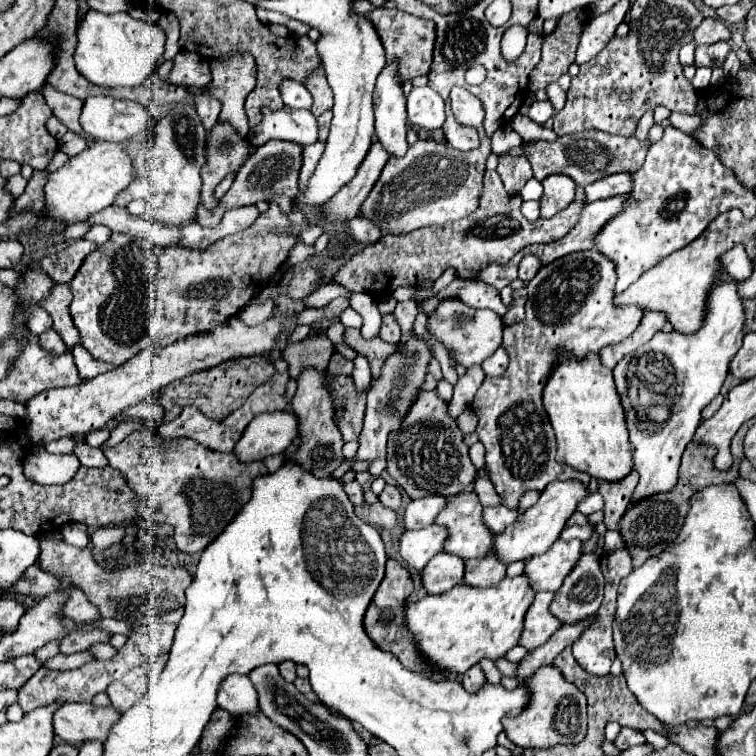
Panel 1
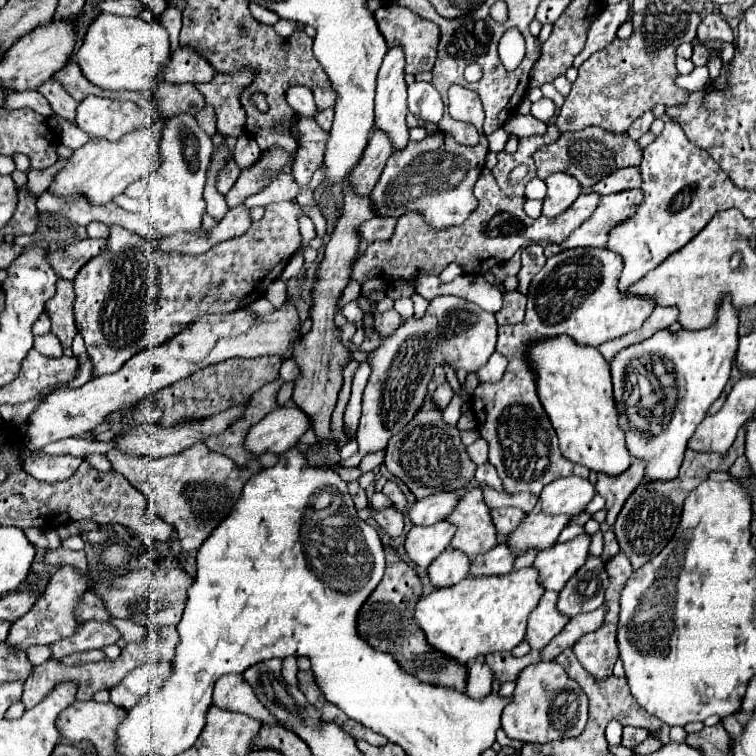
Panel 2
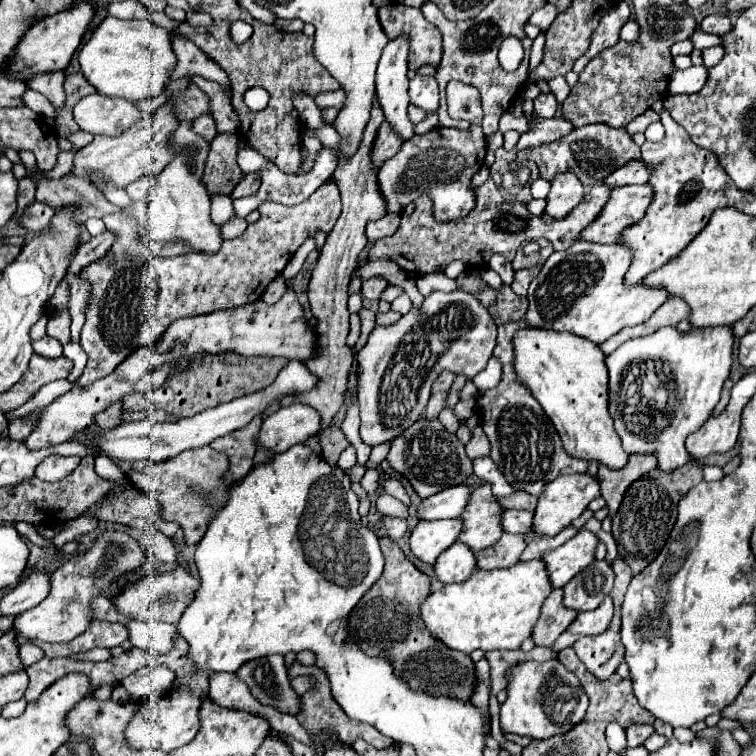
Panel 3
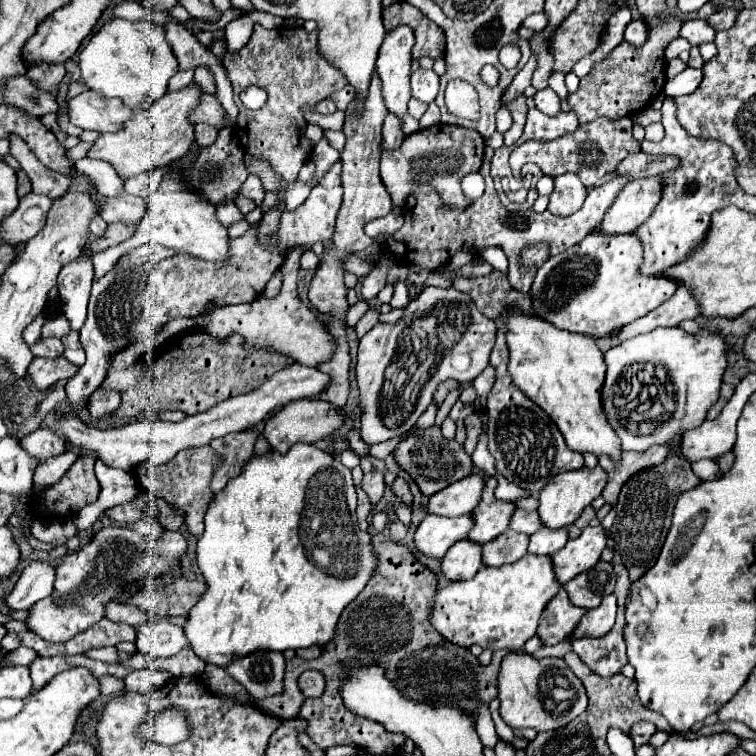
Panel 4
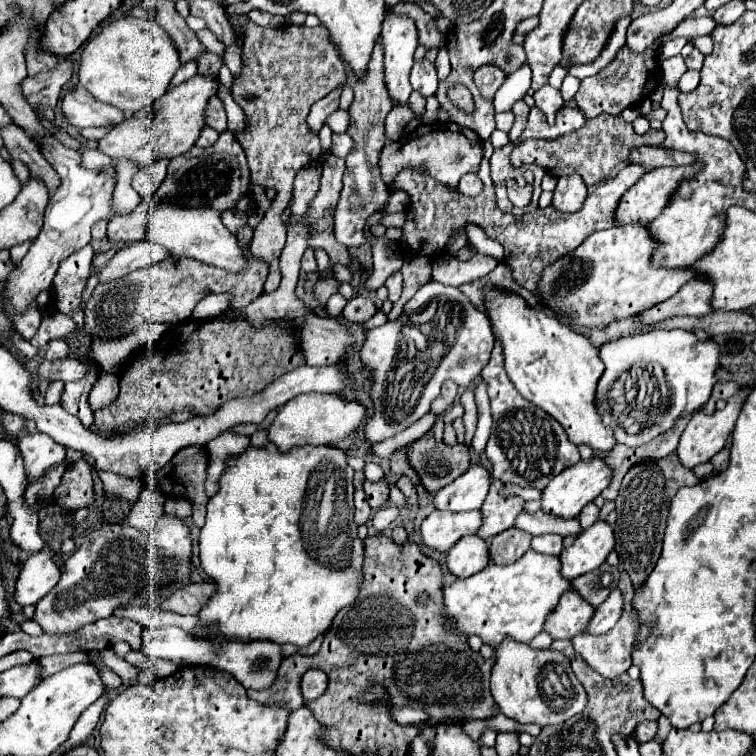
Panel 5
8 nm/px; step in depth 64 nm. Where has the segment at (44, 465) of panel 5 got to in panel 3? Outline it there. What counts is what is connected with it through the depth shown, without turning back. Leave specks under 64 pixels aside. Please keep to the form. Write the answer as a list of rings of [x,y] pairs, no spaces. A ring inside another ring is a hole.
[[[286,286],[284,296],[276,304],[266,304],[264,300],[256,300],[252,304],[244,304],[240,308],[220,310],[194,318],[180,318],[172,322],[172,326],[164,332],[164,336],[152,346],[136,348],[122,364],[116,366],[112,374],[94,382],[90,388],[70,390],[58,396],[46,412],[42,414],[36,430],[24,440],[28,450],[42,450],[54,444],[68,442],[76,432],[94,424],[94,414],[104,410],[116,400],[130,392],[148,392],[156,390],[164,384],[170,374],[172,360],[186,360],[194,354],[202,352],[238,352],[244,356],[284,356],[288,360],[308,362],[318,354],[318,340],[314,326],[308,324],[304,316],[304,308],[298,304],[298,298],[292,286]],[[186,356],[186,358],[184,358]]]

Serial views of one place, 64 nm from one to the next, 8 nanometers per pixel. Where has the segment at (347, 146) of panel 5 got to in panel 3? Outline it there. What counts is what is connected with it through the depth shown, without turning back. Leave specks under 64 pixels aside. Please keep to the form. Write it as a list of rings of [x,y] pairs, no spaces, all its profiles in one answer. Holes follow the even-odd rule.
[[[322,126],[316,130],[316,136],[320,138],[320,142],[328,148],[336,148],[336,144],[340,144],[340,134],[332,128],[332,126]]]

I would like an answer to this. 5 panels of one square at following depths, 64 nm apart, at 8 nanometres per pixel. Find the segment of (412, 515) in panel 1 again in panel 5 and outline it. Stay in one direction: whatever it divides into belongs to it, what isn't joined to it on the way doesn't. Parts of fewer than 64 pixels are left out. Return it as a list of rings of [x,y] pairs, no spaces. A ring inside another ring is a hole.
[[[472,464],[468,472],[458,476],[452,484],[444,486],[436,494],[436,508],[438,510],[450,510],[450,512],[462,512],[462,510],[480,510],[488,488],[492,484],[492,474],[480,466]]]

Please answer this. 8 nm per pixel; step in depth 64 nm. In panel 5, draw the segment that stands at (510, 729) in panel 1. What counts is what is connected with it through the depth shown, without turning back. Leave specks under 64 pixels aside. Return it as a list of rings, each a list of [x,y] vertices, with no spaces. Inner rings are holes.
[[[508,638],[508,640],[502,640],[502,644],[494,648],[494,658],[496,658],[496,662],[492,668],[490,690],[492,690],[496,704],[500,706],[500,712],[506,714],[508,718],[514,718],[520,724],[534,722],[540,726],[548,726],[548,724],[562,724],[564,720],[572,718],[574,714],[578,714],[586,708],[586,692],[572,672],[570,658],[564,656],[562,652],[556,652],[550,648],[534,650],[528,644],[516,644],[516,640]]]

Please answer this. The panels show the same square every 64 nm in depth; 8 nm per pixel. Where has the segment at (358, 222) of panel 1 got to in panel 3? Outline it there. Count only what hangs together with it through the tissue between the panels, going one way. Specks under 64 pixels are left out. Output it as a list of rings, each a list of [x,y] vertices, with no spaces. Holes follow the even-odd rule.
[[[386,214],[384,218],[380,220],[374,220],[374,222],[368,222],[366,224],[366,236],[370,242],[376,242],[380,238],[386,238],[386,236],[392,236],[392,232],[396,232],[400,224],[400,214]]]

